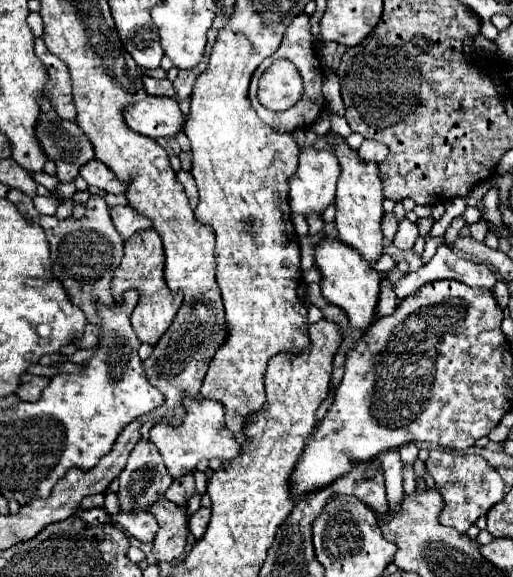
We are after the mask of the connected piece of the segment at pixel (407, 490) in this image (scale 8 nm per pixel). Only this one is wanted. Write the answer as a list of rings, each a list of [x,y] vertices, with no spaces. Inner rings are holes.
[[[404,466],[404,496],[412,496],[416,492],[416,476],[412,466]]]

